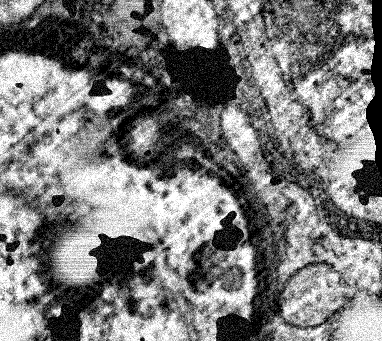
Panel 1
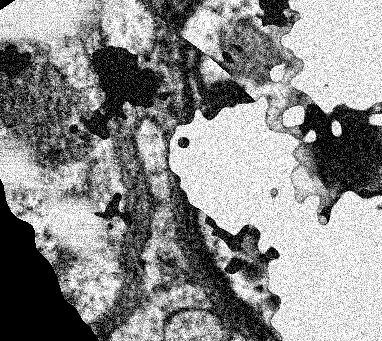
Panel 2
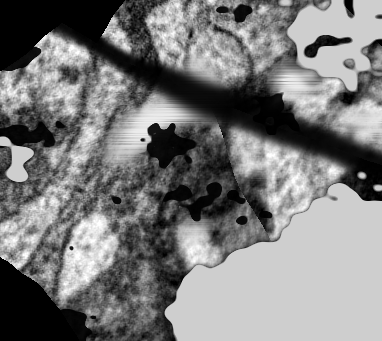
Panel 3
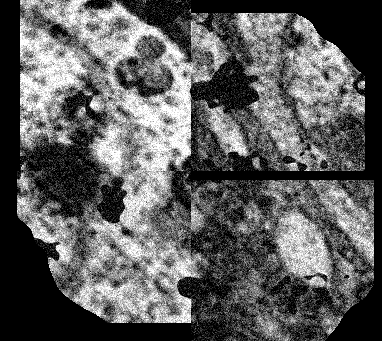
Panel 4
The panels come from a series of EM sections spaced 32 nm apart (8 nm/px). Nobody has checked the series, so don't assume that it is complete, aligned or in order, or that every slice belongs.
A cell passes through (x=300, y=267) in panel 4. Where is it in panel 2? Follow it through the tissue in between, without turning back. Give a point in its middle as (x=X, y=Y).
(x=128, y=27)

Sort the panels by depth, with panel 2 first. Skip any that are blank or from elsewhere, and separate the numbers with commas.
2, 3, 1, 4

